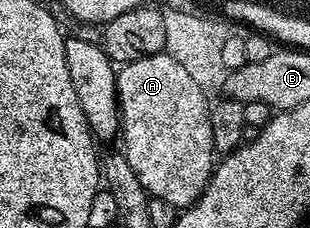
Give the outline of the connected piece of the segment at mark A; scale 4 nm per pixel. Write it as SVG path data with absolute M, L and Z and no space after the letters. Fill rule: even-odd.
M166 53L131 61L130 63L124 64L124 66L117 71L117 101L121 112L119 139L120 142L125 142L123 153L127 157L127 161L131 161L131 169L135 169L135 177L139 177L143 189L149 192L152 198L171 201L171 205L175 205L178 209L184 209L192 205L192 203L205 192L205 187L209 183L210 177L213 175L215 152L213 150L211 133L211 103L205 100L205 97L207 97L207 91L197 85L190 73L187 73L187 71L183 69L183 66L179 65L178 61L173 60L172 57Z

